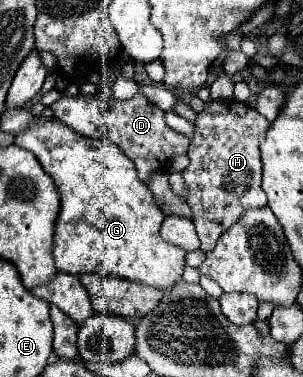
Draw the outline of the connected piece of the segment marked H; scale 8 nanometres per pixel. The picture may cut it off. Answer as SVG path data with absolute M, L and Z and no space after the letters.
M210 101L196 115L194 135L188 147L190 165L182 171L182 179L188 191L186 203L192 209L192 221L204 253L214 249L218 237L234 225L246 209L266 207L266 193L260 187L260 139L268 131L268 125L270 121L254 107L238 101Z

